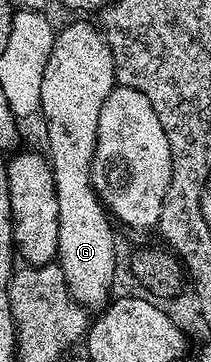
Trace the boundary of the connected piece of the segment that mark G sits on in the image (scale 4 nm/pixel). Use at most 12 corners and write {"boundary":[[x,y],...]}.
{"boundary":[[89,23],[53,36],[40,118],[71,297],[110,302],[114,224],[93,188],[113,58]]}

